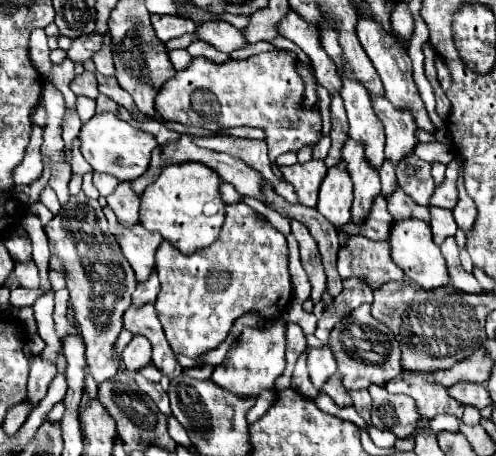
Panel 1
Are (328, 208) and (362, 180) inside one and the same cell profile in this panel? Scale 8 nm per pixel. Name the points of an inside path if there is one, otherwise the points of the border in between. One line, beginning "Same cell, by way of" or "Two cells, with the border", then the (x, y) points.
Two cells, with the border (342, 161), (345, 162), (347, 174), (349, 174), (349, 176), (351, 177), (351, 182), (353, 185), (354, 200), (352, 203), (351, 210), (352, 221)

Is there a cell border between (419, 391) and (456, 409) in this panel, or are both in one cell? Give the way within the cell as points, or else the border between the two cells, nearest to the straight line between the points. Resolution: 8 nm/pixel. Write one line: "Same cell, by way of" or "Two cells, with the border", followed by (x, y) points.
Same cell, by way of (436, 403)

